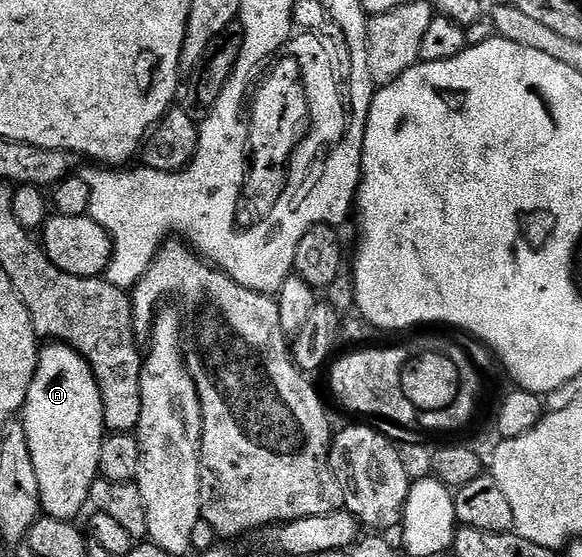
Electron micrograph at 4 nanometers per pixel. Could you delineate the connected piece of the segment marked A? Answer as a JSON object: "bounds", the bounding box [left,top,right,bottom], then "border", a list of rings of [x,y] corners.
{"bounds":[22,344,106,519],"border":[[[48,344],[41,349],[22,421],[26,440],[30,440],[43,513],[49,518],[75,519],[75,514],[89,505],[90,488],[100,473],[98,456],[102,456],[106,431],[94,372],[73,346]]]}

